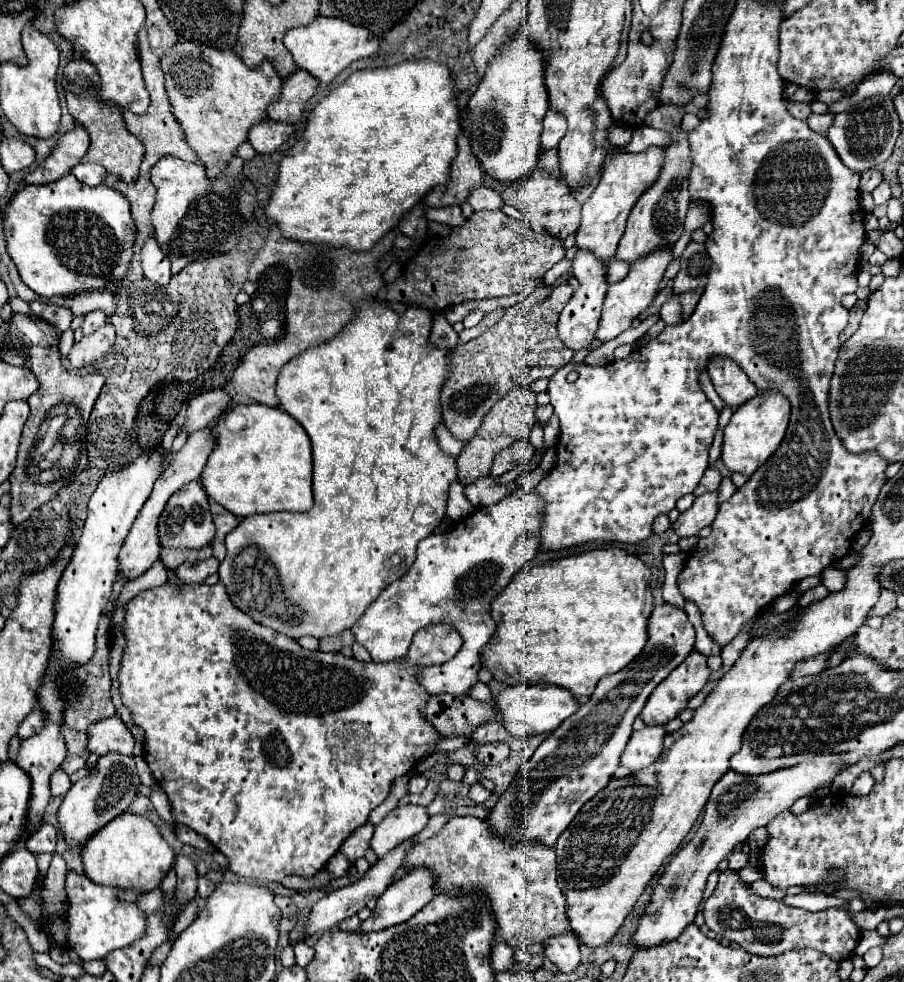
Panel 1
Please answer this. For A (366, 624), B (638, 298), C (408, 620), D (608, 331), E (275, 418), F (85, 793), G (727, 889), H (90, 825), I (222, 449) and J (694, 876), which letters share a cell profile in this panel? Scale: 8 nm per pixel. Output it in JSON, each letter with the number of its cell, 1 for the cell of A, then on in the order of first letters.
{"A":1,"B":2,"C":1,"D":2,"E":3,"F":4,"G":5,"H":4,"I":3,"J":6}

